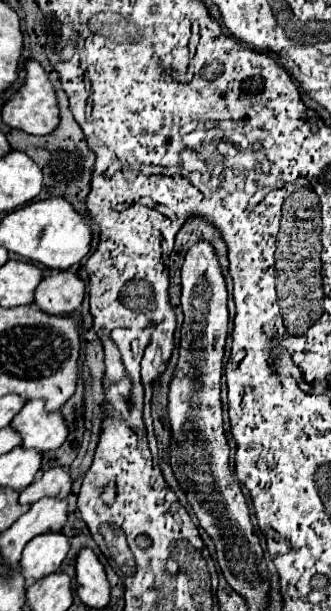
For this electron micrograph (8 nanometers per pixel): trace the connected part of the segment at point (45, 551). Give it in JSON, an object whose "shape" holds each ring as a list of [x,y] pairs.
{"shape":[[[44,533],[30,539],[22,551],[20,575],[30,583],[54,573],[68,553],[68,537],[62,533]]]}

